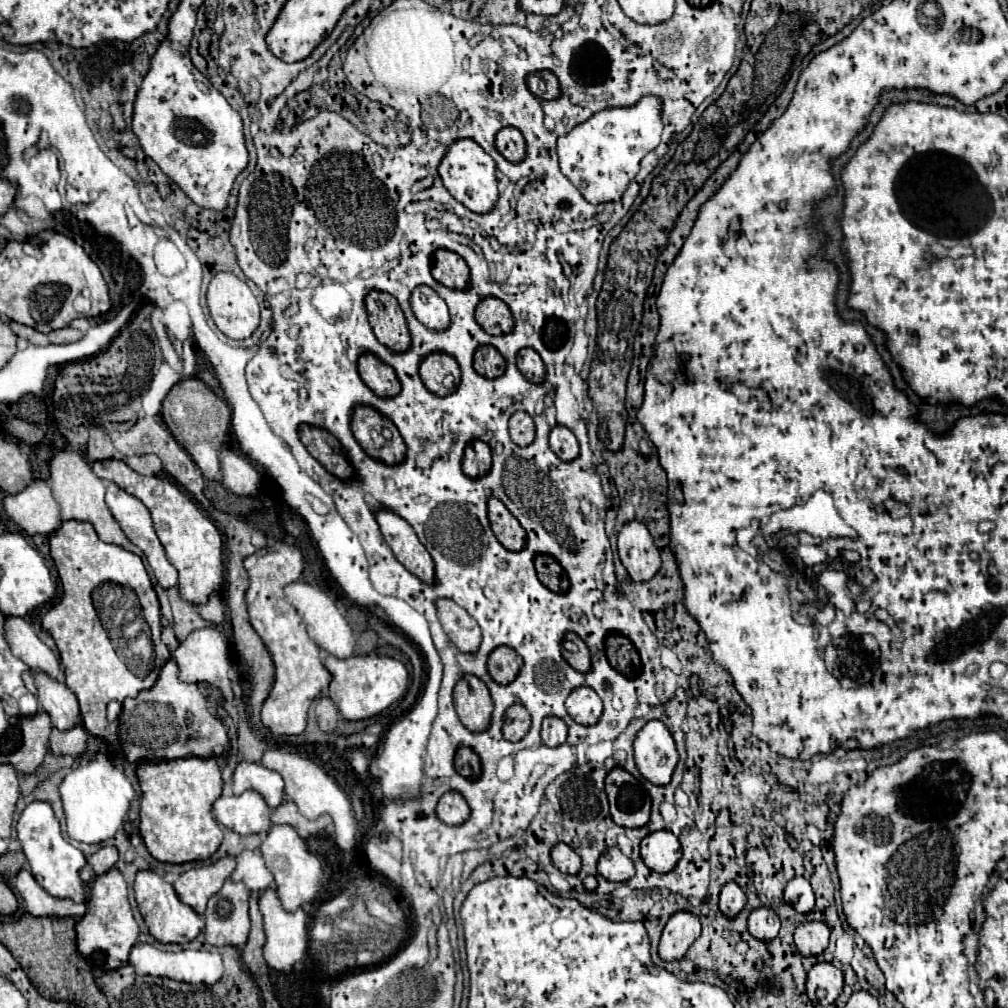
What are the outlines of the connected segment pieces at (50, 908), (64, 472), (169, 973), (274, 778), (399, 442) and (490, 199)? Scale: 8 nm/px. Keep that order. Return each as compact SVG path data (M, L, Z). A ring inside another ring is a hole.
M24 868L18 872L16 876L16 890L20 892L26 910L36 916L48 916L48 918L82 918L86 914L86 904L76 904L76 902L68 902L68 900L58 900L52 898L38 882L36 878Z
M62 450L58 452L52 462L50 462L50 478L48 478L48 484L52 488L52 494L60 506L60 514L62 514L62 520L86 520L94 526L96 534L100 536L100 540L108 542L108 544L116 544L116 546L122 546L130 552L136 552L136 554L142 554L140 548L136 548L126 536L124 532L120 530L118 522L114 520L112 512L108 510L106 502L104 502L104 492L106 492L106 484L104 480L100 480L94 472L92 472L92 466L78 454L78 452L70 452L70 450Z
M136 944L130 952L130 964L134 966L136 974L152 974L170 980L180 980L188 984L216 984L224 970L222 958L218 952L202 952L202 950L182 950L182 952L164 952L154 948L152 944Z
M240 762L234 772L234 794L242 794L246 790L256 790L264 796L270 808L276 808L284 802L284 780L278 772L264 768L262 764Z
M358 406L354 410L352 432L368 456L388 466L396 466L406 460L406 444L398 428L374 408Z
M460 140L454 142L444 160L440 162L440 176L446 186L446 190L468 210L476 214L488 214L494 210L500 190L498 190L498 180L496 180L496 164L494 160L472 140Z

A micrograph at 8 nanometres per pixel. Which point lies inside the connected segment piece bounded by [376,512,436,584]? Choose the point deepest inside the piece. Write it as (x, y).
(410, 552)

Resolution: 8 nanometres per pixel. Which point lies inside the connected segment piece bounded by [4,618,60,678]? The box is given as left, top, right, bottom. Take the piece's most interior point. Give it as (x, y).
(23, 642)

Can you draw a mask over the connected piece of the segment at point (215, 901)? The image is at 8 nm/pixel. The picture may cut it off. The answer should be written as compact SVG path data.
M226 880L222 890L214 894L208 902L204 920L204 936L208 944L220 946L244 946L250 934L248 916L250 892L242 882Z

